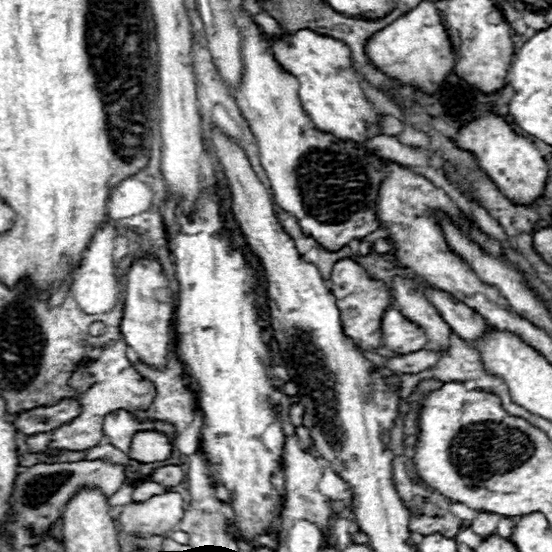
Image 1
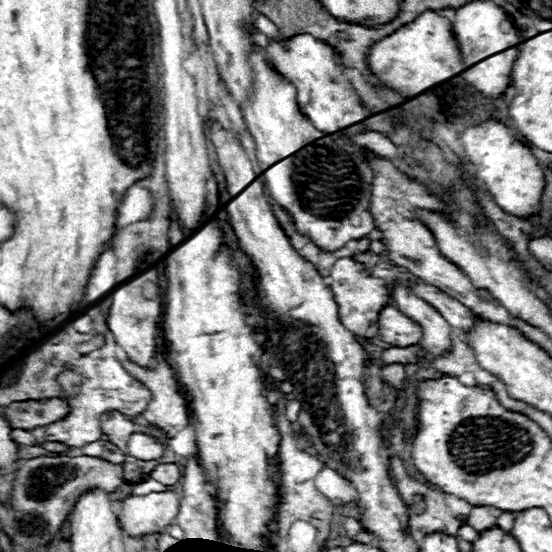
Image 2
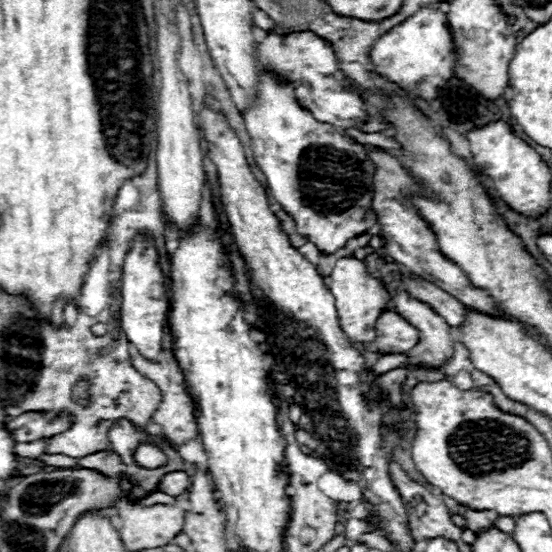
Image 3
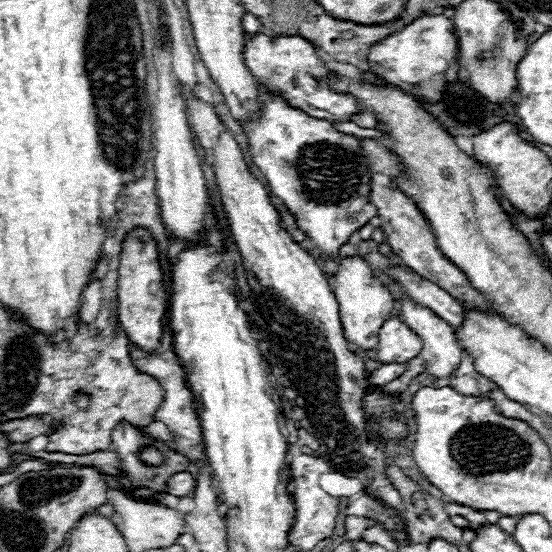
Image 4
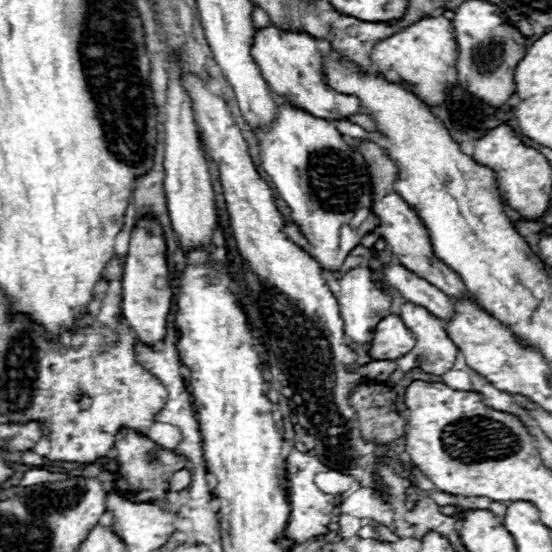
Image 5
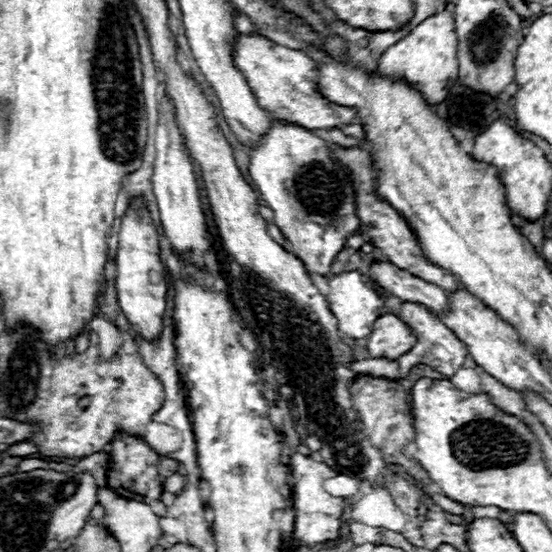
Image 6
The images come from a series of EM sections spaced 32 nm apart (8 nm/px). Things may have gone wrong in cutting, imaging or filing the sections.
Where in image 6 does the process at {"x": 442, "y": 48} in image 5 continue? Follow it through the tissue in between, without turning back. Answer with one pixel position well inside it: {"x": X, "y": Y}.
{"x": 429, "y": 54}

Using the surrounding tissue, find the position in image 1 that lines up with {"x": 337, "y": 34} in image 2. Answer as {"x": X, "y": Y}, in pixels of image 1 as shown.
{"x": 339, "y": 27}

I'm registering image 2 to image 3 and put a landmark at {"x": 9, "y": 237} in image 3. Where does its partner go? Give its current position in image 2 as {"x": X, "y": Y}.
{"x": 16, "y": 247}

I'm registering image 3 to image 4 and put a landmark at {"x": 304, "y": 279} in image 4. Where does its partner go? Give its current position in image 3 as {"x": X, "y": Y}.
{"x": 300, "y": 280}

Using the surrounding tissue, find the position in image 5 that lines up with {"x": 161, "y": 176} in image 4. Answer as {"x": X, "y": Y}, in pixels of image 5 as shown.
{"x": 168, "y": 169}

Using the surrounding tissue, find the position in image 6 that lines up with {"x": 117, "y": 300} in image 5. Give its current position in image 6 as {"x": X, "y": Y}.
{"x": 113, "y": 298}

